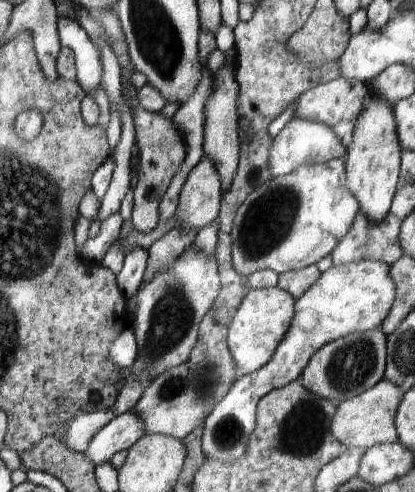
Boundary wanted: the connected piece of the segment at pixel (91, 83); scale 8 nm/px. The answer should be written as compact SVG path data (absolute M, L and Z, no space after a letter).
M60 16L57 21L57 32L61 45L70 48L74 54L78 85L84 88L88 95L94 93L95 89L101 86L102 66L100 52L95 48L87 33L73 19Z

